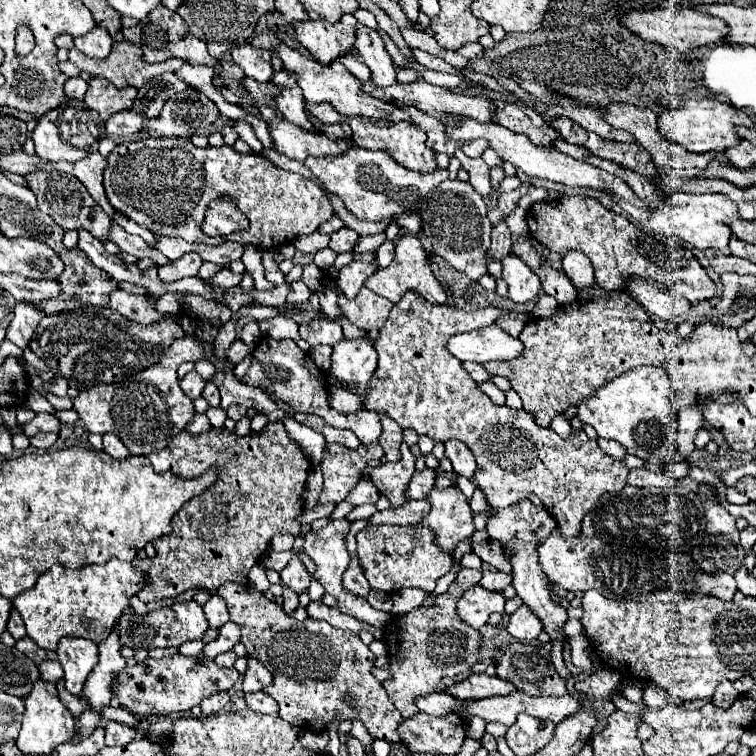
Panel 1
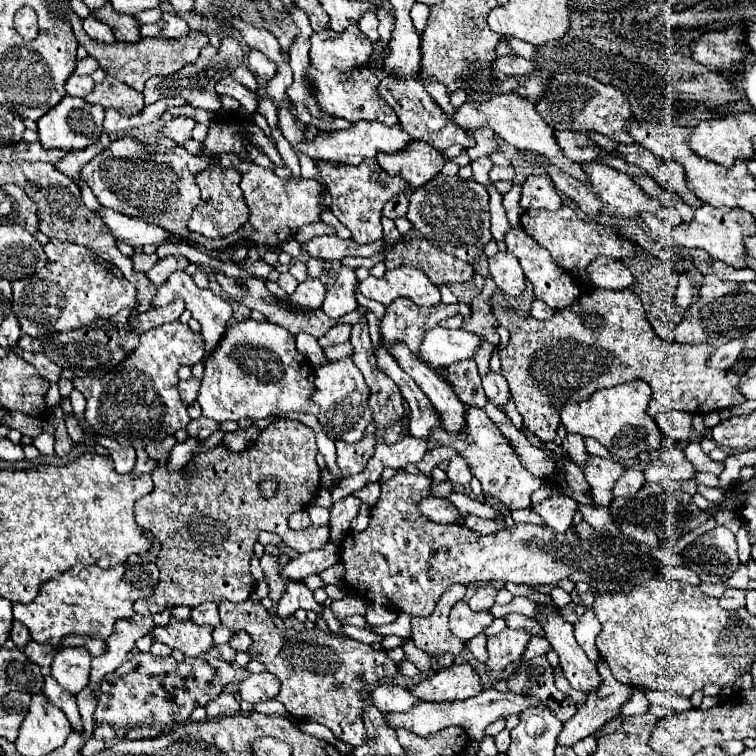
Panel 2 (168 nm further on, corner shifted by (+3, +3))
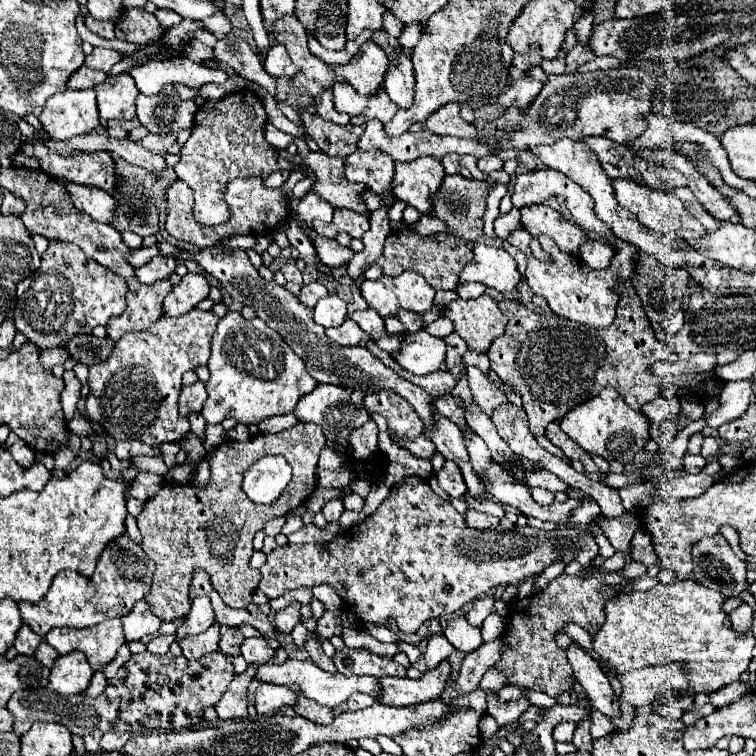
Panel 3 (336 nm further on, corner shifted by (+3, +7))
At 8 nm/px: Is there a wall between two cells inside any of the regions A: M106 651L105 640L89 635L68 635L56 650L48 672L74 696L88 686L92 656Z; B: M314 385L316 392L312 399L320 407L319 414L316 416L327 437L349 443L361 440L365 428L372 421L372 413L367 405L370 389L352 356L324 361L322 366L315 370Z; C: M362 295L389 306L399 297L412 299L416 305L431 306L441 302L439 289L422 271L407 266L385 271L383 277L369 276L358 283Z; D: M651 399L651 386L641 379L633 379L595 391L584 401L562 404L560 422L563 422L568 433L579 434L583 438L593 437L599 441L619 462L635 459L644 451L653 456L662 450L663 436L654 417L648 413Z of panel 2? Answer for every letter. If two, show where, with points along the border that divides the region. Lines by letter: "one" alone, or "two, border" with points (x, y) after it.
A: two, border (61, 647), (83, 646), (91, 656)
B: one
C: one
D: one

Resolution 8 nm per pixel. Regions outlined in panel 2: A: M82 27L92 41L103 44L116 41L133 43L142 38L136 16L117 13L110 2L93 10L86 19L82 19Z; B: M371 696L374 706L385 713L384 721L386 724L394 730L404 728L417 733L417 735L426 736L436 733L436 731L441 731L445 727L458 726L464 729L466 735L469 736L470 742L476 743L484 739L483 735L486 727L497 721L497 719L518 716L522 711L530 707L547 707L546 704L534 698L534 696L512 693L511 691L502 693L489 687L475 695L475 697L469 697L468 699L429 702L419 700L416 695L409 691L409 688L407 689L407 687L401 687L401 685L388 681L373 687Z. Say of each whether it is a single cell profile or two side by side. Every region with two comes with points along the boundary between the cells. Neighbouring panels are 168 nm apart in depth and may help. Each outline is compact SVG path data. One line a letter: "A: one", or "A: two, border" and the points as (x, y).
A: two, border (91, 14), (110, 28), (116, 40)
B: two, border (420, 700), (410, 710), (387, 711), (385, 713)

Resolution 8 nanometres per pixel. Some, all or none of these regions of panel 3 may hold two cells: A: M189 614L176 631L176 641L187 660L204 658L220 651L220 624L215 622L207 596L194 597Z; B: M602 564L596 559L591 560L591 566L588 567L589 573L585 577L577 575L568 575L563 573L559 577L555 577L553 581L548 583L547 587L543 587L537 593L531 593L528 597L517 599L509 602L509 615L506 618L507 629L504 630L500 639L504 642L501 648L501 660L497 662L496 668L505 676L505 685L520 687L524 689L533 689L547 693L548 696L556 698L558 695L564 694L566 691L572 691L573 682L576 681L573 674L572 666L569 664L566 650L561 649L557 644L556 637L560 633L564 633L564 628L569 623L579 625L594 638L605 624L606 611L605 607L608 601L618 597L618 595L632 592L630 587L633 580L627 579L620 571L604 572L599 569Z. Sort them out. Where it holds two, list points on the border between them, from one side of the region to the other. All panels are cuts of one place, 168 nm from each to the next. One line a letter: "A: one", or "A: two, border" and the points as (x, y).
A: two, border (216, 622), (203, 632), (190, 637), (176, 638)
B: one

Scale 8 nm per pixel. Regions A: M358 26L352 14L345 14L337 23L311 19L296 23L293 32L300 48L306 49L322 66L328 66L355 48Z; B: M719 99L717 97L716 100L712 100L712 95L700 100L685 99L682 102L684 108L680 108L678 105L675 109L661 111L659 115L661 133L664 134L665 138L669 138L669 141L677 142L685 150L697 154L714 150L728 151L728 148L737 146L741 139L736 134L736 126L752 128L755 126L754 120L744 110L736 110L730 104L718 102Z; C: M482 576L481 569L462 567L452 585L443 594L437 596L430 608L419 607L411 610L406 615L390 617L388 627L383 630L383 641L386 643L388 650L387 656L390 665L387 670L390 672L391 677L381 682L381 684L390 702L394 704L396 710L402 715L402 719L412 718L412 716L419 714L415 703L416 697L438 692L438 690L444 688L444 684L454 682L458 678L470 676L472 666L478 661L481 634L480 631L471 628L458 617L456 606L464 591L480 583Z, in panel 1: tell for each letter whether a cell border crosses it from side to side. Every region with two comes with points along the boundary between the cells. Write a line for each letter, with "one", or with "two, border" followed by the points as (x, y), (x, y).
A: one
B: one
C: one

